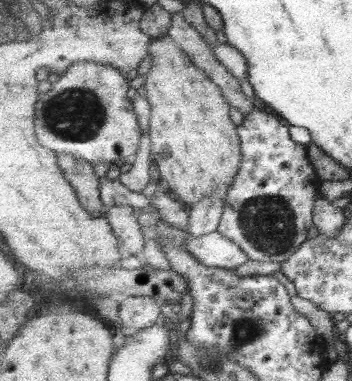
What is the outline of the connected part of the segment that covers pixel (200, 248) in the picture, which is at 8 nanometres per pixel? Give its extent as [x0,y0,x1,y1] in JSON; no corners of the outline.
[186,231,250,270]

